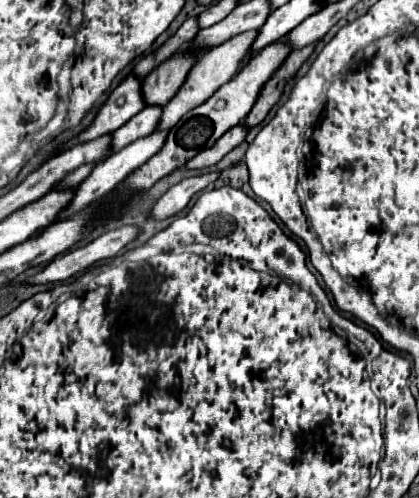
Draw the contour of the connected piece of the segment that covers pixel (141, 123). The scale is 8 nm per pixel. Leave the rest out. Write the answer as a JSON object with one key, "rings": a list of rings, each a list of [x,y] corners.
{"rings":[[[146,106],[142,112],[138,112],[134,118],[130,118],[122,128],[114,132],[114,152],[122,150],[130,142],[154,132],[162,118],[162,106]]]}

